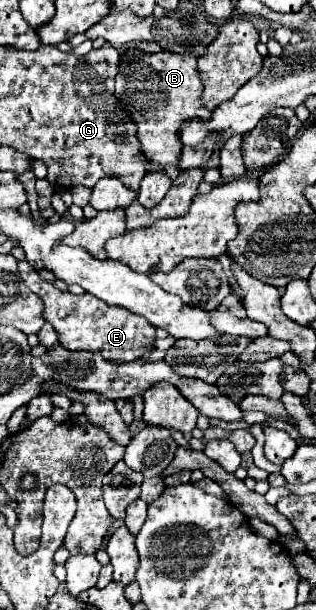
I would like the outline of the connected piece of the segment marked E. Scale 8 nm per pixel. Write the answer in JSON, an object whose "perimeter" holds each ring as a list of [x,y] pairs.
{"perimeter":[[[19,261],[19,275],[23,283],[43,299],[43,317],[55,327],[59,333],[59,343],[69,349],[85,349],[91,353],[103,355],[107,361],[113,363],[127,363],[139,359],[143,353],[153,349],[155,329],[147,323],[147,319],[115,305],[107,305],[95,295],[73,295],[69,291],[59,291],[51,283],[43,281],[39,273],[27,263]]]}

